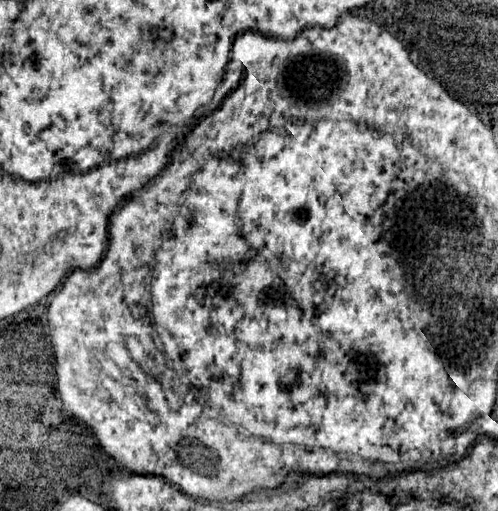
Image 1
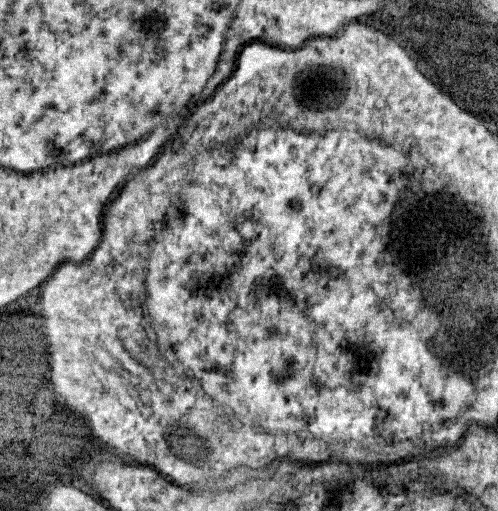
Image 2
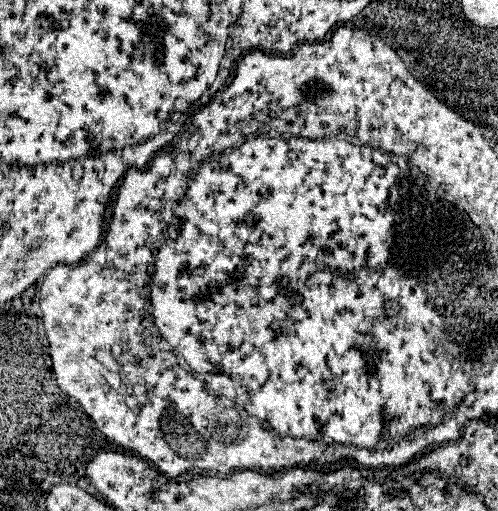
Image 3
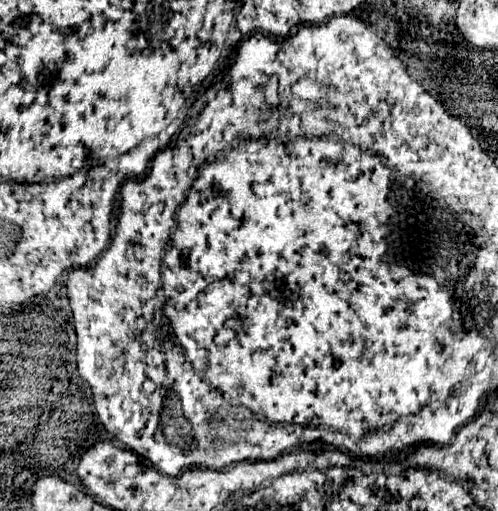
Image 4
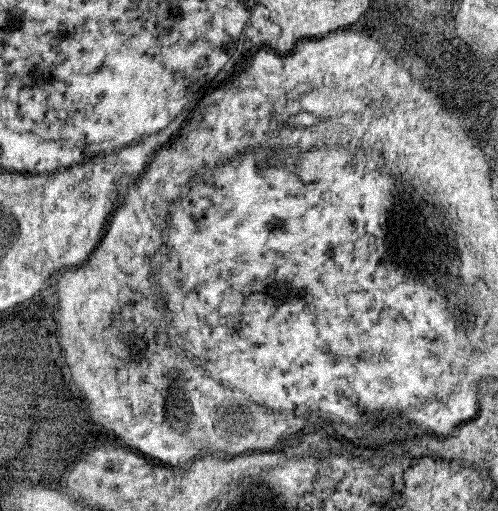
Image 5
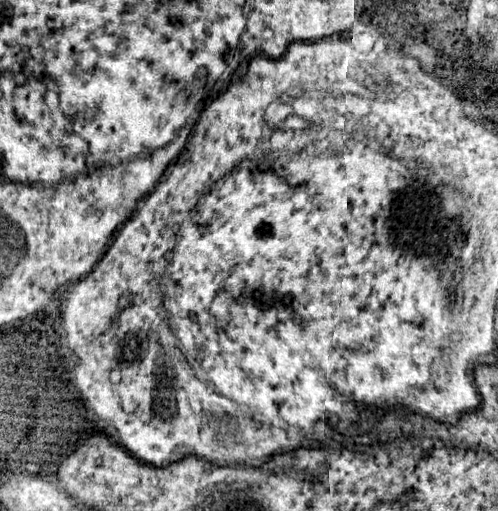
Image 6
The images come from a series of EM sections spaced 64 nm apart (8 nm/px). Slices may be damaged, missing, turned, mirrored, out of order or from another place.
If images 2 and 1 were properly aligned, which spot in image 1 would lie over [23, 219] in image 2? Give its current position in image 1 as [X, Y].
[31, 228]

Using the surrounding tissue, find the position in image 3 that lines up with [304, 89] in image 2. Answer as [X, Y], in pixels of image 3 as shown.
[302, 93]

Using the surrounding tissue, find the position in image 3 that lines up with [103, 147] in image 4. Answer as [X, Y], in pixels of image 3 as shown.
[104, 139]

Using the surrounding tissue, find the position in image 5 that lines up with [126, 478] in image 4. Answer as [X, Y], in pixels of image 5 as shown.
[133, 481]

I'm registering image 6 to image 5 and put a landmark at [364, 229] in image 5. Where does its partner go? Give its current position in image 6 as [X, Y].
[361, 211]

